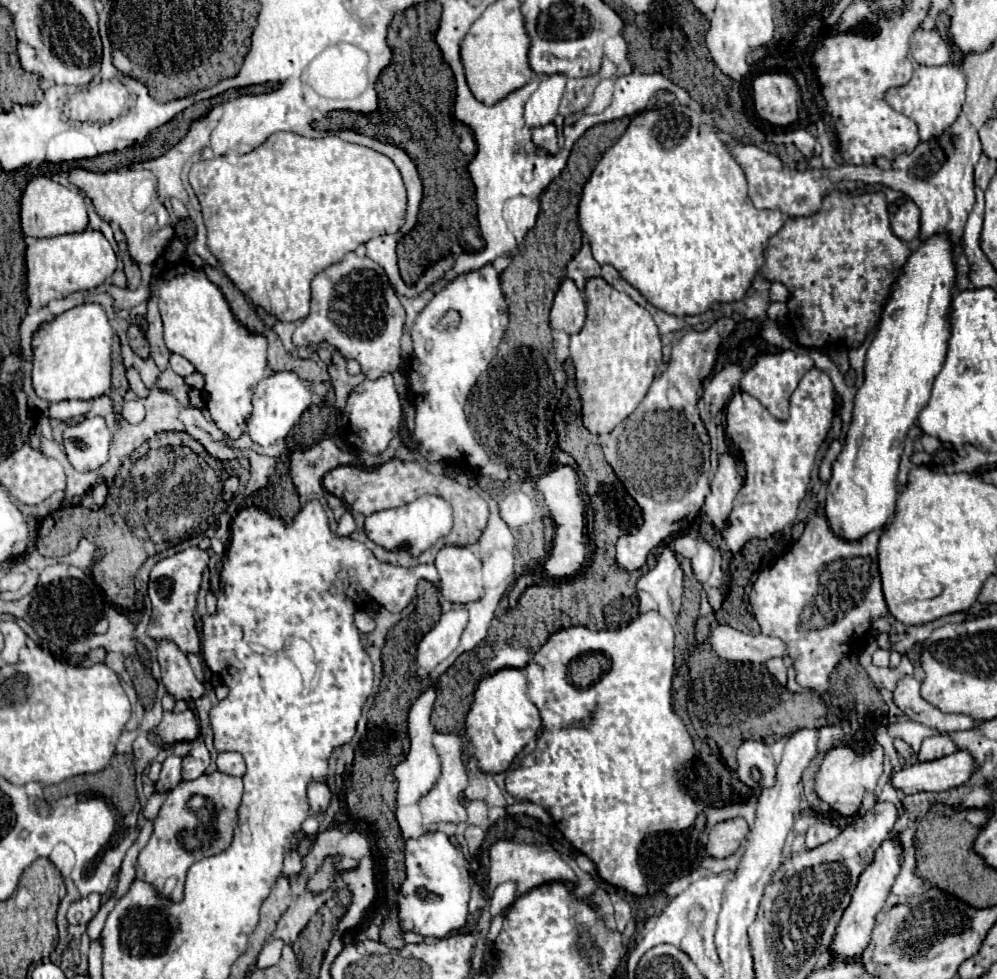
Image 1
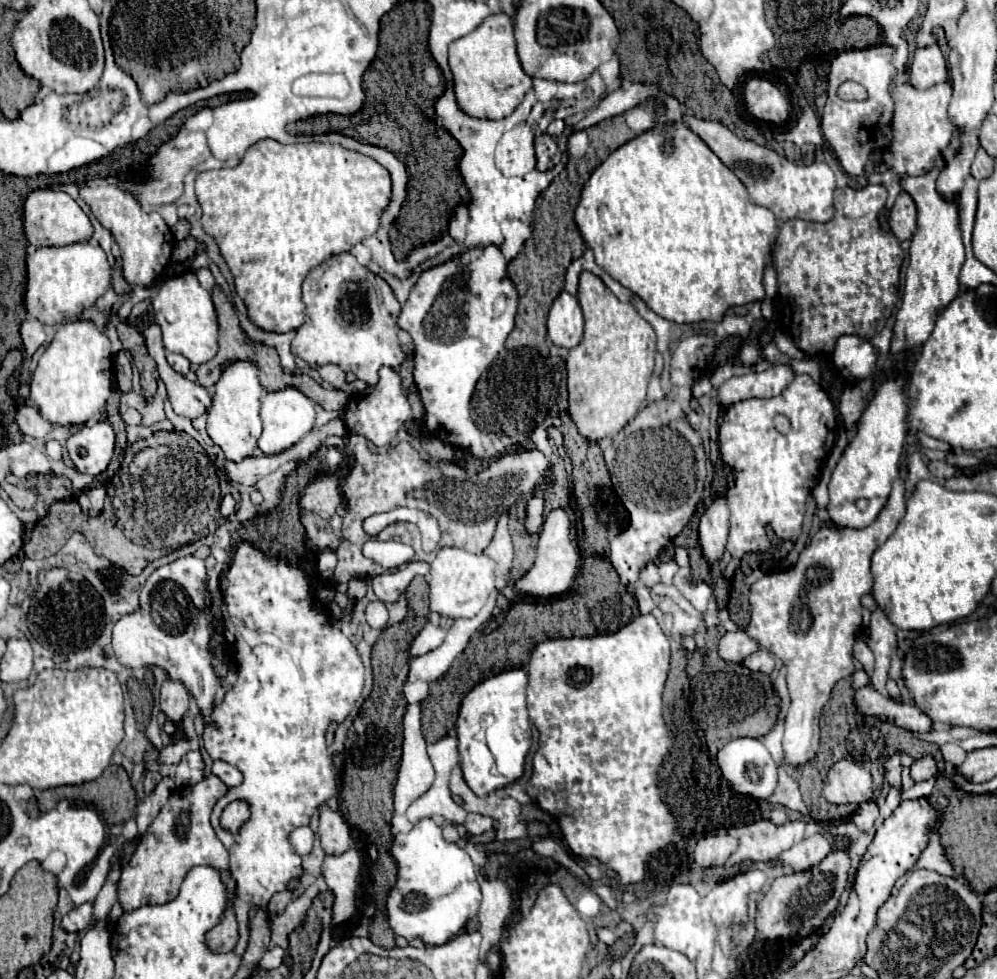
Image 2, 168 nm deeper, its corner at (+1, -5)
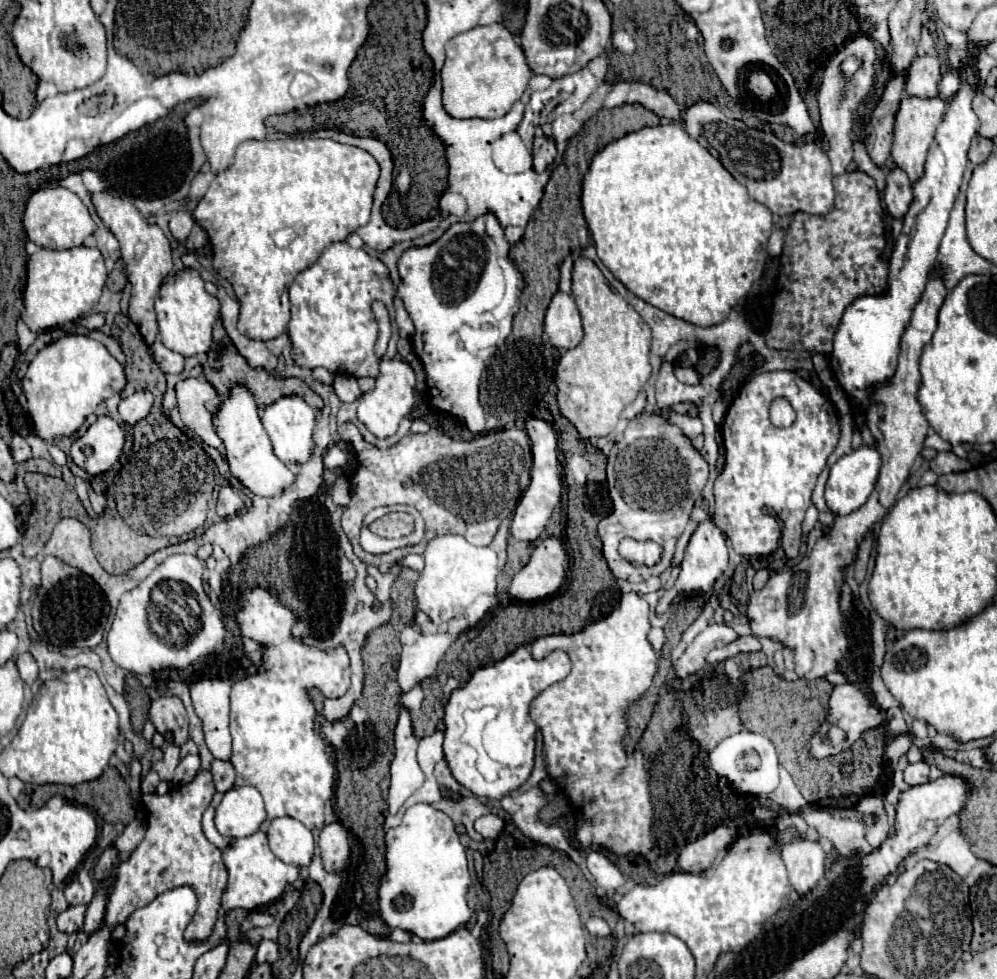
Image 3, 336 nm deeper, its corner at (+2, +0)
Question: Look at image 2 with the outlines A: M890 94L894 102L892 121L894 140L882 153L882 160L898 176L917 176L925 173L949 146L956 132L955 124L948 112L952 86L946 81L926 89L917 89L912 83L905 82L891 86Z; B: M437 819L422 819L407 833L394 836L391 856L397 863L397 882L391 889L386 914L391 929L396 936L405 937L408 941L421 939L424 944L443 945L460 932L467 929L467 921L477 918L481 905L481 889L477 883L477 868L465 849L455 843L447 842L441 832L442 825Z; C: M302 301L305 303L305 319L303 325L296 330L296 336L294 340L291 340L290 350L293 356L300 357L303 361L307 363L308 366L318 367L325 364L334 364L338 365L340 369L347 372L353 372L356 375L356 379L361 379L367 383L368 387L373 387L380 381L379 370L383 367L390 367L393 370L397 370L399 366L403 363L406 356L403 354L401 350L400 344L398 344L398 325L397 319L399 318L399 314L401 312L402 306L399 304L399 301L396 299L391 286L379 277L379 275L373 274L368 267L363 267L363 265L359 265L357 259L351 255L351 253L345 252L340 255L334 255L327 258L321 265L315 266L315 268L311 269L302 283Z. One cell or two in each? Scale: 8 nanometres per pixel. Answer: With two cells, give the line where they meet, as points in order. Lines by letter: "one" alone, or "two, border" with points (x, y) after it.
A: one
B: one
C: one

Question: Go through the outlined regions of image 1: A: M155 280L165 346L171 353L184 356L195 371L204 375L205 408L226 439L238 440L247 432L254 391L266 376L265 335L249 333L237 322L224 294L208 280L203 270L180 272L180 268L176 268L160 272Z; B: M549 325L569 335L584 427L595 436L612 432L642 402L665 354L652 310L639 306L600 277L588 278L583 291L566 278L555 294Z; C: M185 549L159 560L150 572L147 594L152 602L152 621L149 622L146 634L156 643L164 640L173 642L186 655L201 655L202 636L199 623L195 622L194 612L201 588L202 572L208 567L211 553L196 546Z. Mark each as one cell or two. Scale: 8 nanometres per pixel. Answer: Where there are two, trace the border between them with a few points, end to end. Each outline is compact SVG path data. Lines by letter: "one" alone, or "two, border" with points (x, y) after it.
A: one
B: two, border (583, 291), (582, 294), (586, 308), (585, 320), (579, 330), (569, 336)
C: one

